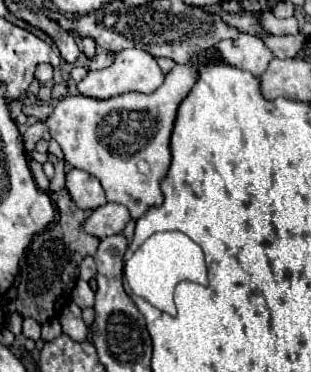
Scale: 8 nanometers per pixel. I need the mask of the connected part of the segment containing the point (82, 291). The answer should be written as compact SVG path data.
M78 281L74 291L72 291L72 301L80 307L80 309L86 309L86 307L94 307L94 291L90 289L90 285L86 281Z

